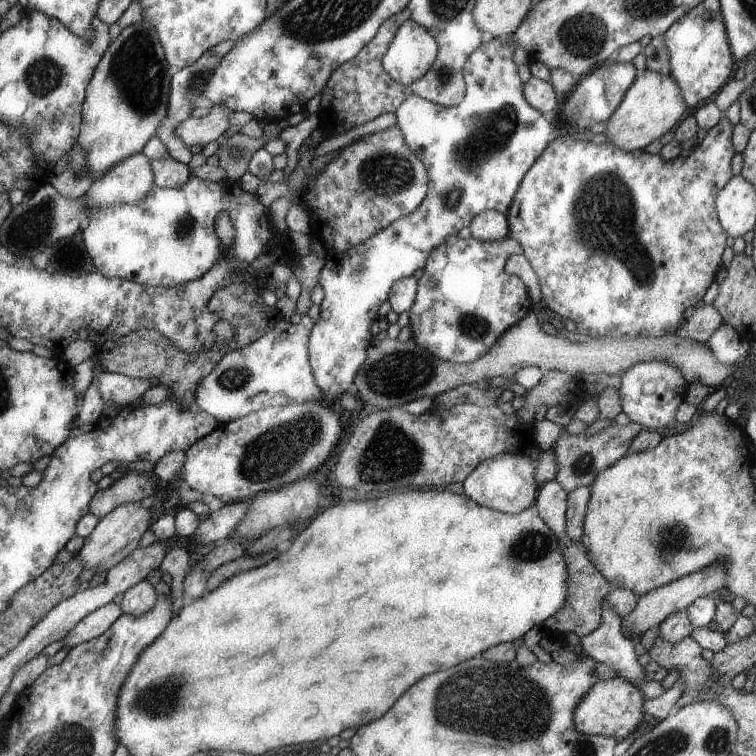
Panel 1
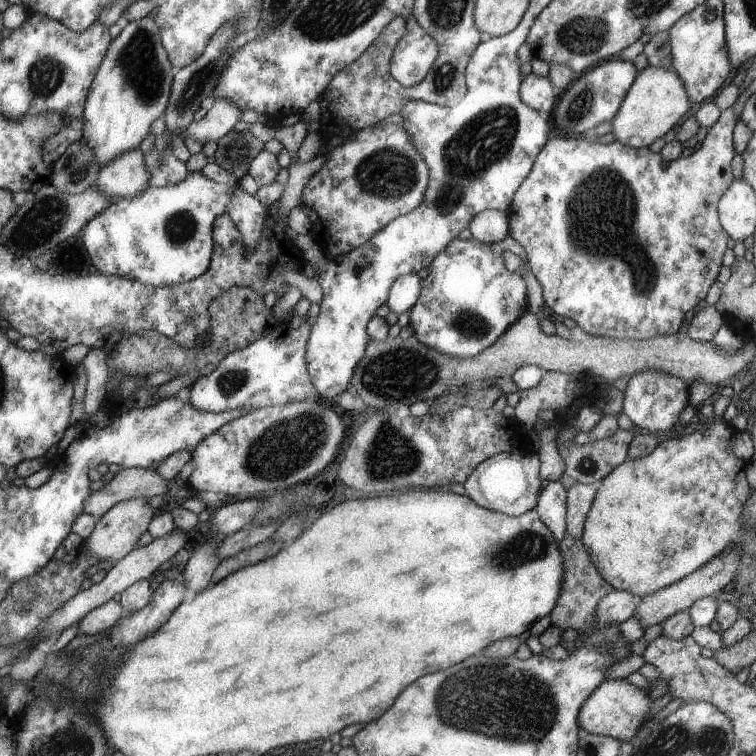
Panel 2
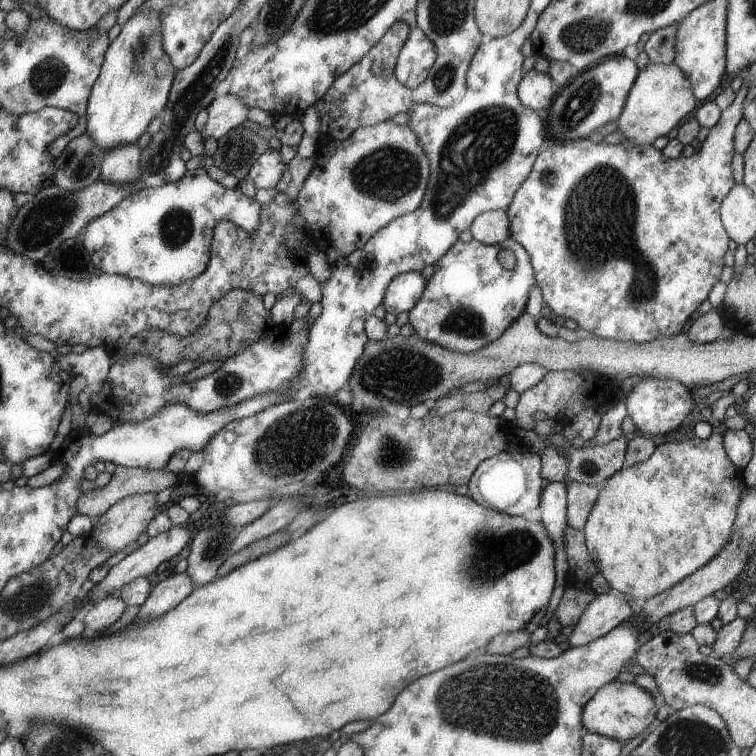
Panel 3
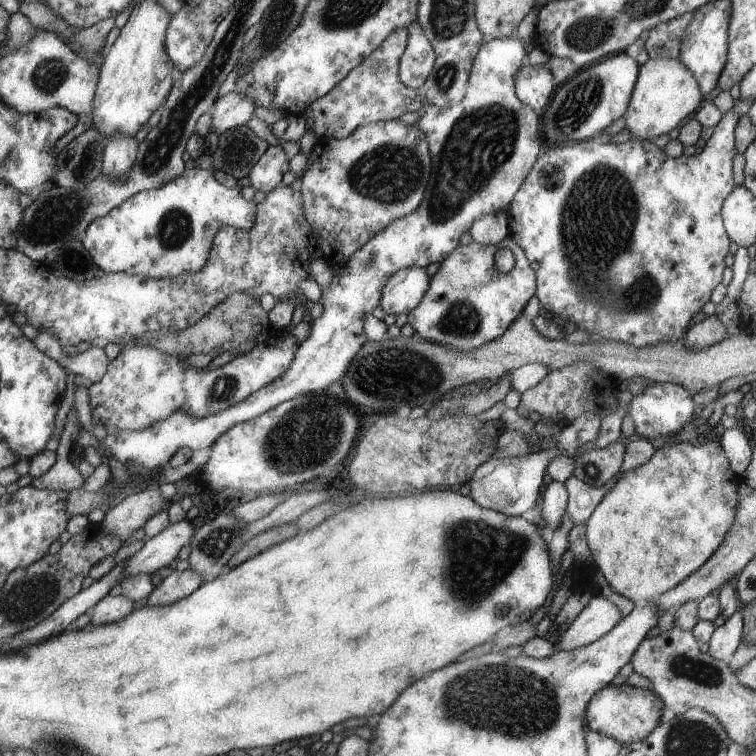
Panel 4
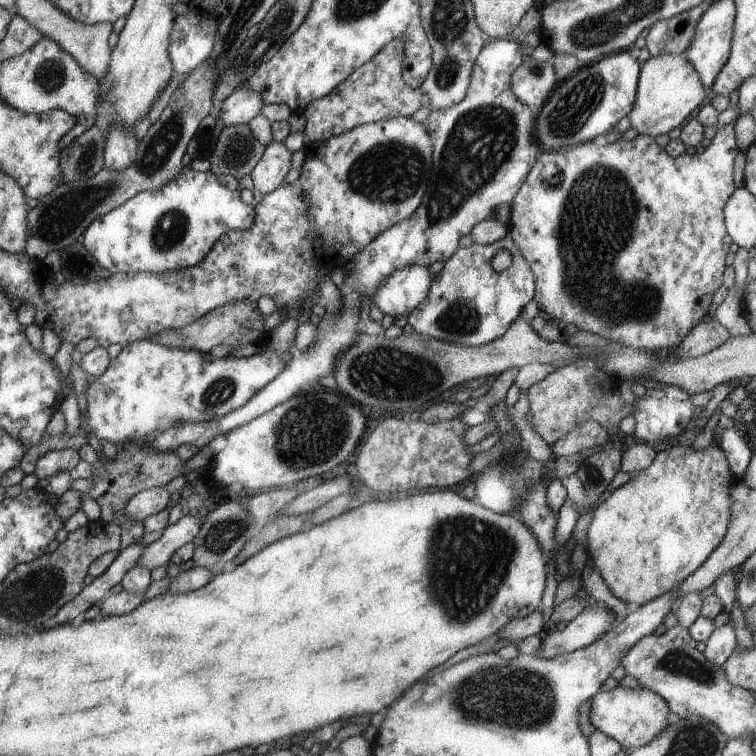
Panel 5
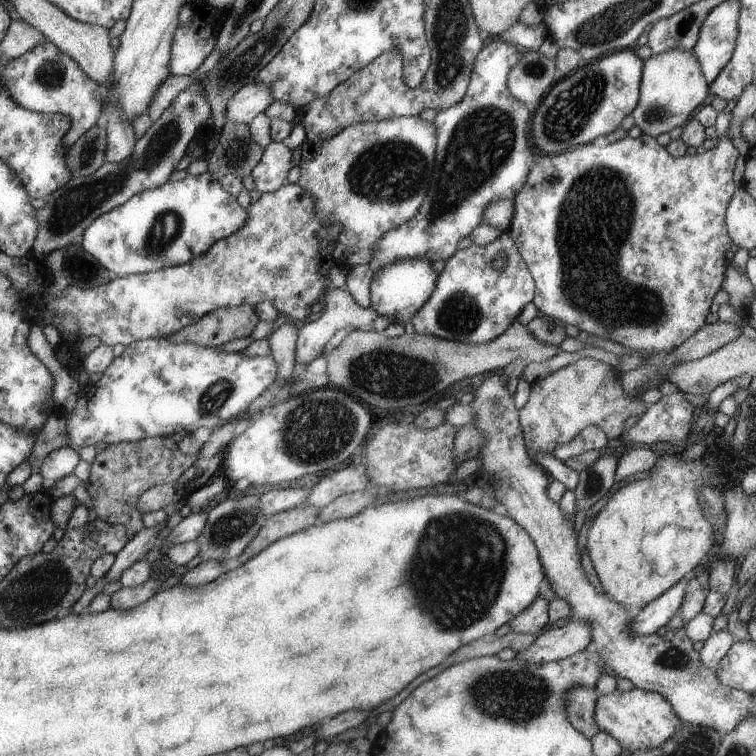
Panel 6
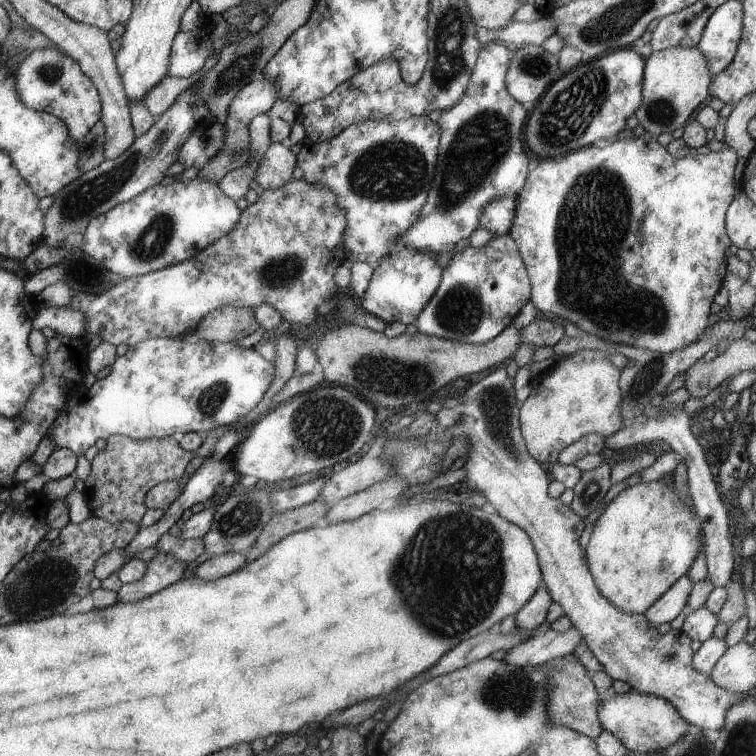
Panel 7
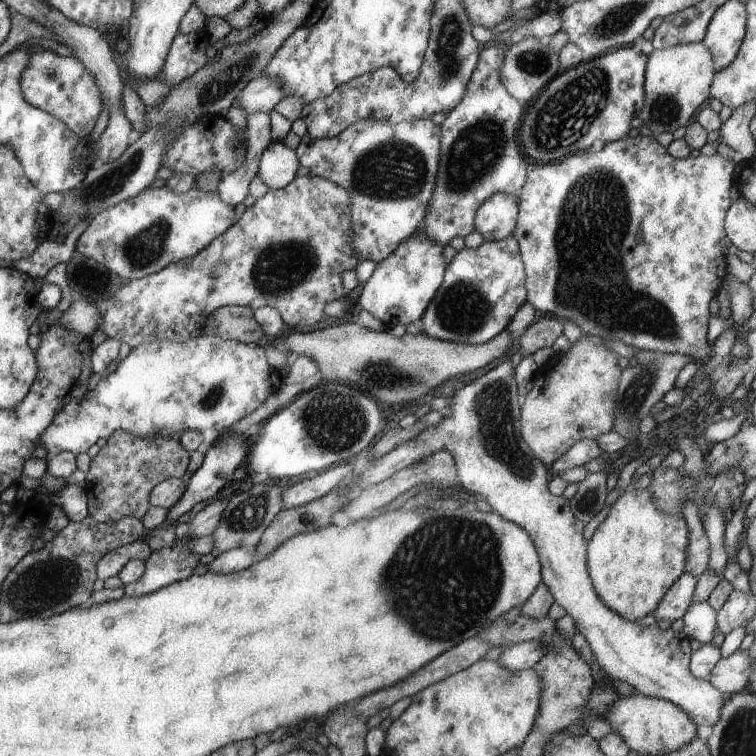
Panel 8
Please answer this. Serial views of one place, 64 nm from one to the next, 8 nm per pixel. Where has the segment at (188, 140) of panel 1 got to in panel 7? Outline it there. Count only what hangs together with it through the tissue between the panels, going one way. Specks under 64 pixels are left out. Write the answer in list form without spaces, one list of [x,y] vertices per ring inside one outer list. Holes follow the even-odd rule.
[[[263,77],[259,81],[247,84],[235,96],[229,114],[248,124],[255,116],[267,113],[276,100],[278,100],[276,84]]]

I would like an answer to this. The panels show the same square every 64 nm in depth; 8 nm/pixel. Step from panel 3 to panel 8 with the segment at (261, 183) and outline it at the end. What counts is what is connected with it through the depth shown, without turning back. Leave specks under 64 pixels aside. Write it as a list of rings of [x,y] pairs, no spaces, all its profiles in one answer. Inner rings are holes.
[[[273,142],[264,150],[257,176],[271,189],[284,189],[296,178],[300,168],[298,156],[293,148],[282,142]]]

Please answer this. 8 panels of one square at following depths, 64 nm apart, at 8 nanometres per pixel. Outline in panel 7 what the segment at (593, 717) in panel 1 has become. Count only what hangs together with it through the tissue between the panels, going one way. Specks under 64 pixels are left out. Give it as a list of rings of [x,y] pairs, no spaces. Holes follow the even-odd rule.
[[[638,691],[626,694],[609,692],[601,697],[598,708],[599,720],[604,731],[613,734],[631,753],[660,752],[679,743],[688,736],[692,724],[684,720],[679,710],[669,700]]]

